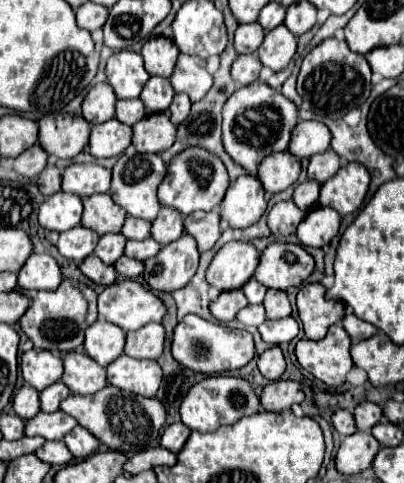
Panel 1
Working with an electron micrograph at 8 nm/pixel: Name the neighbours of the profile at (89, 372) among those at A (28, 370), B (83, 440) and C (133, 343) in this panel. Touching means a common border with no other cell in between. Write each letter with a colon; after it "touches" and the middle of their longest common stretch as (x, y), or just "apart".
A: touches (63, 369)
B: apart
C: apart

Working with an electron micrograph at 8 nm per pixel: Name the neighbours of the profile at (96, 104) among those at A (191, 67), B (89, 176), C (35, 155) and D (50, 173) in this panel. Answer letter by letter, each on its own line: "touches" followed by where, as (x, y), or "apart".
A: apart
B: apart
C: apart
D: apart

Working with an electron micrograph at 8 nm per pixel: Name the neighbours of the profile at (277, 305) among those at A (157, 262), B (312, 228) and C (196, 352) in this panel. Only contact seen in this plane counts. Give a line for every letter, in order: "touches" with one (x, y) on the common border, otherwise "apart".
A: apart
B: apart
C: apart

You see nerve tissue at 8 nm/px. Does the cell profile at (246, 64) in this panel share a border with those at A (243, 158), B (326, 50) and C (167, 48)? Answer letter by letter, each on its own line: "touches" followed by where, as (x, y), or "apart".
A: touches (249, 83)
B: apart
C: apart

